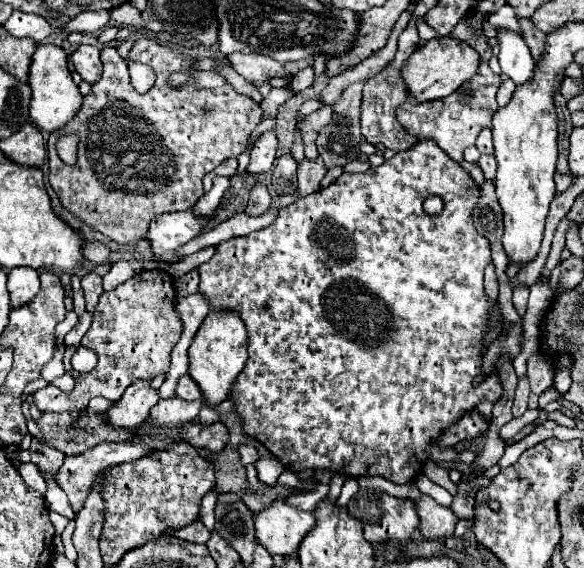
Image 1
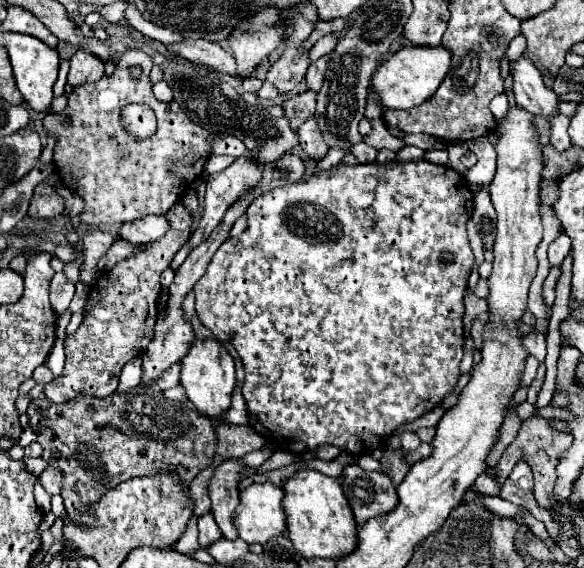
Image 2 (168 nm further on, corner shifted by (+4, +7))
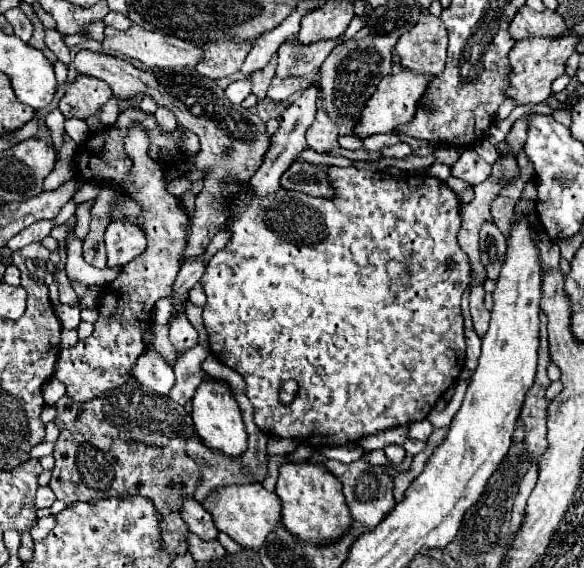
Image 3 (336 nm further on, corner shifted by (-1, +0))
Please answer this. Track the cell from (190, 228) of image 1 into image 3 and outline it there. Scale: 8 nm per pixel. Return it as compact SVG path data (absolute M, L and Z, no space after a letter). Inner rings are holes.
M112 220L104 234L106 252L108 252L108 268L122 268L132 258L140 256L146 248L144 232L130 224L130 220Z

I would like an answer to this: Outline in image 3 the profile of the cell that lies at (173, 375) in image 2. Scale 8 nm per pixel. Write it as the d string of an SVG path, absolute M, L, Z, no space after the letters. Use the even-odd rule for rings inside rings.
M152 350L140 354L136 364L128 370L128 376L158 394L168 394L174 386L174 370L164 362L158 352Z

